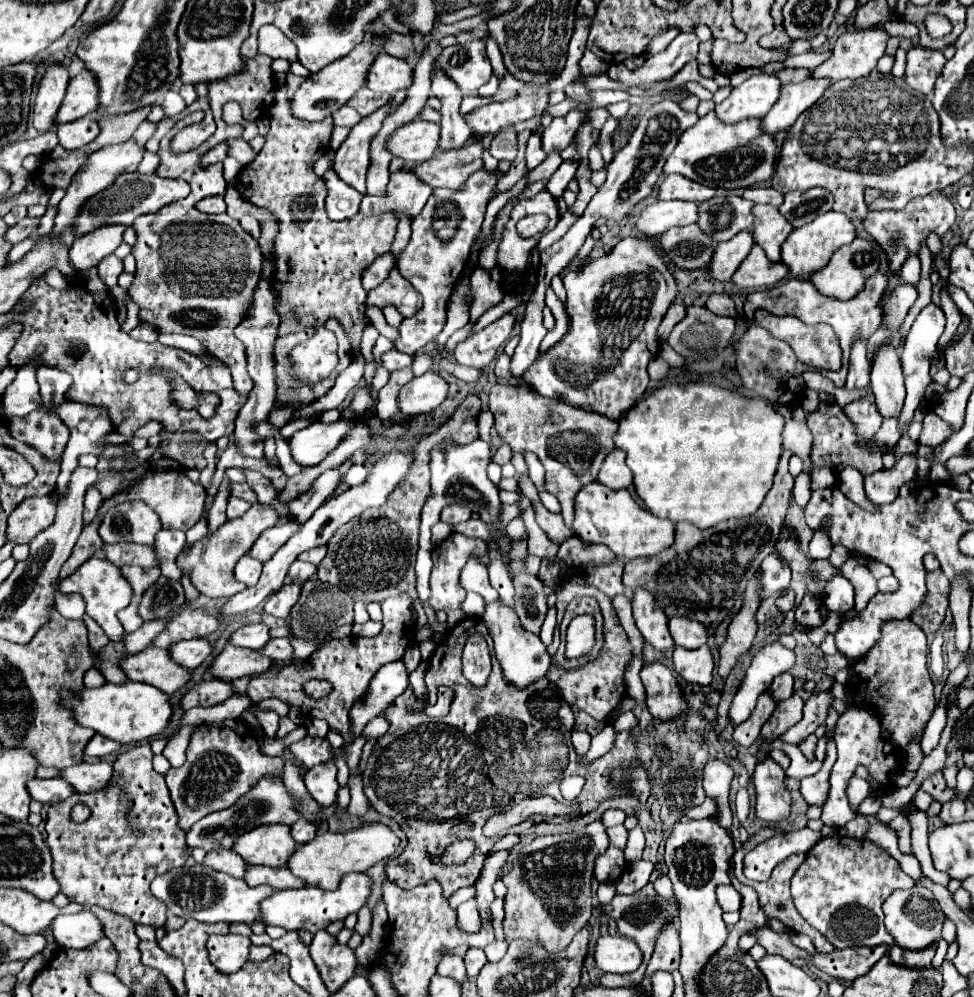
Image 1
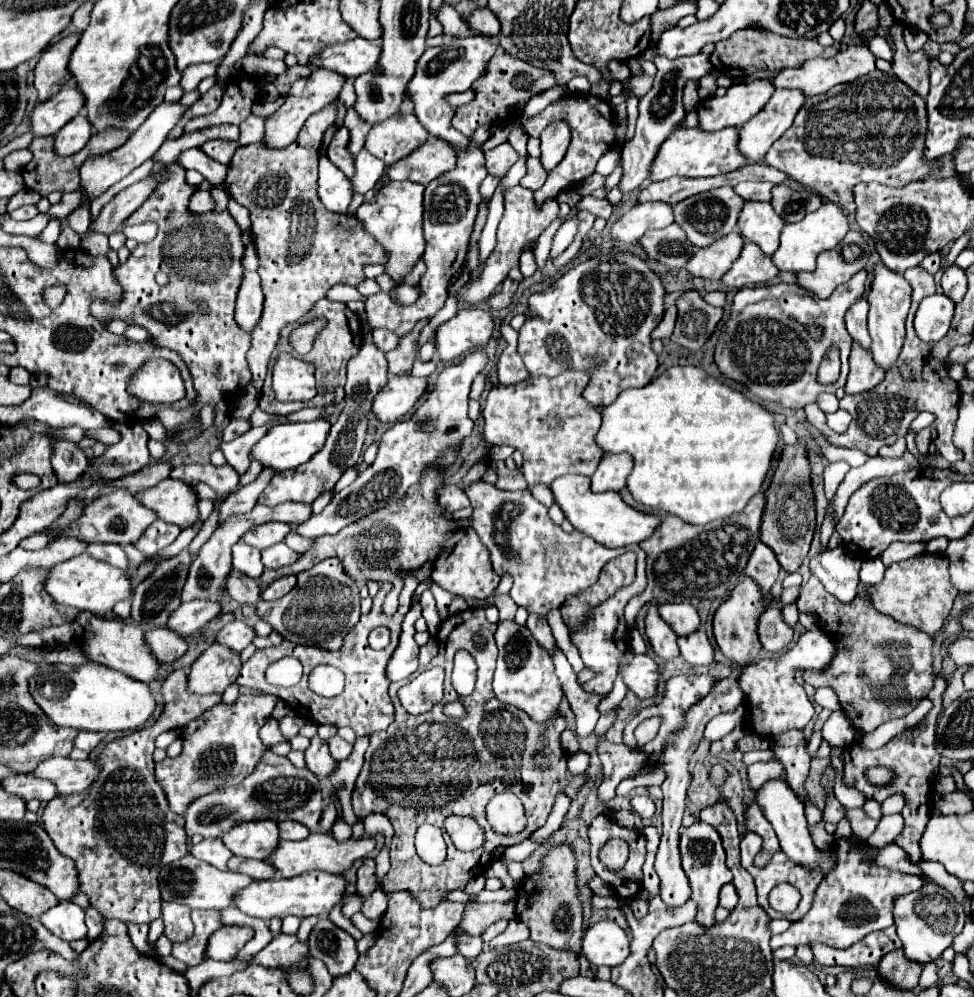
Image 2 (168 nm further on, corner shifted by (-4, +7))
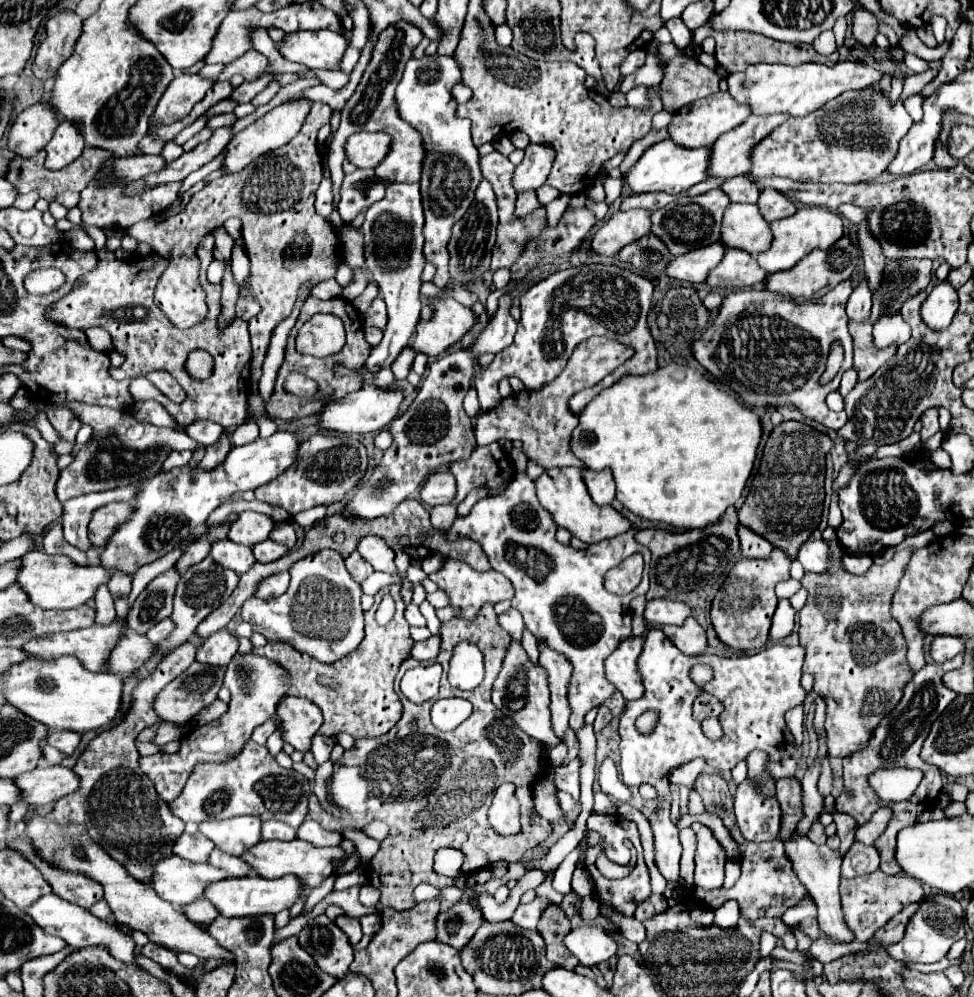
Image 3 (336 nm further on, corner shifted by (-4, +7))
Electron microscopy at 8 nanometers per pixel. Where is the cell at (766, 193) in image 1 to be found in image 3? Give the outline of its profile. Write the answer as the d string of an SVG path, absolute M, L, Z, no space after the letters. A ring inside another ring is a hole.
M735 177L731 181L725 181L721 189L727 193L731 203L757 203L759 189L745 177Z

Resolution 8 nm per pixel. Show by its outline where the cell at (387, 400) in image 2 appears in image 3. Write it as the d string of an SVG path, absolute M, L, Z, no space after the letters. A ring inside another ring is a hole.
M363 385L359 391L349 393L347 397L339 401L327 403L317 415L317 425L329 431L337 431L337 433L355 433L355 435L375 433L375 431L385 429L385 425L389 425L395 419L401 401L403 401L401 391L387 391L375 385Z

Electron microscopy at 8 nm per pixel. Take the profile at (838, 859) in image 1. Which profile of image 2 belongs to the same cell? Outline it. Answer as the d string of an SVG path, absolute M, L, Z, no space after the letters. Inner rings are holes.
M851 837L837 839L831 851L837 855L835 867L819 883L809 913L801 921L793 923L785 933L771 937L773 951L777 951L783 945L797 947L797 945L807 945L811 941L821 941L837 949L847 949L849 945L861 941L865 935L891 927L893 899L897 895L917 891L923 885L923 881L915 875L889 871L871 863L863 855L865 849L861 847L861 843L853 841Z

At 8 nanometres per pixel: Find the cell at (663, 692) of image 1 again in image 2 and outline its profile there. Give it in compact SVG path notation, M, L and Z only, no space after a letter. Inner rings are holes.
M637 655L623 669L623 679L639 699L653 699L657 695L657 663L649 655Z

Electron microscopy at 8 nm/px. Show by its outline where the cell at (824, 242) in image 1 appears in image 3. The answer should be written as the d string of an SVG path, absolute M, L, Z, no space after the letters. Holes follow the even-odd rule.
M801 207L791 217L773 221L771 223L771 233L773 233L771 249L757 255L757 263L767 273L791 269L791 265L795 265L799 259L809 255L813 249L831 247L835 241L839 241L843 237L843 221L841 221L841 217L837 213L833 213L833 211L825 209L825 207Z

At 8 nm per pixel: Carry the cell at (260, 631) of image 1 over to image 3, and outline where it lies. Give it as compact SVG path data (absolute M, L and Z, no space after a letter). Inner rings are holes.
M221 629L219 633L213 633L209 639L205 639L203 645L197 649L197 661L205 665L225 667L237 653L237 639L227 631Z

